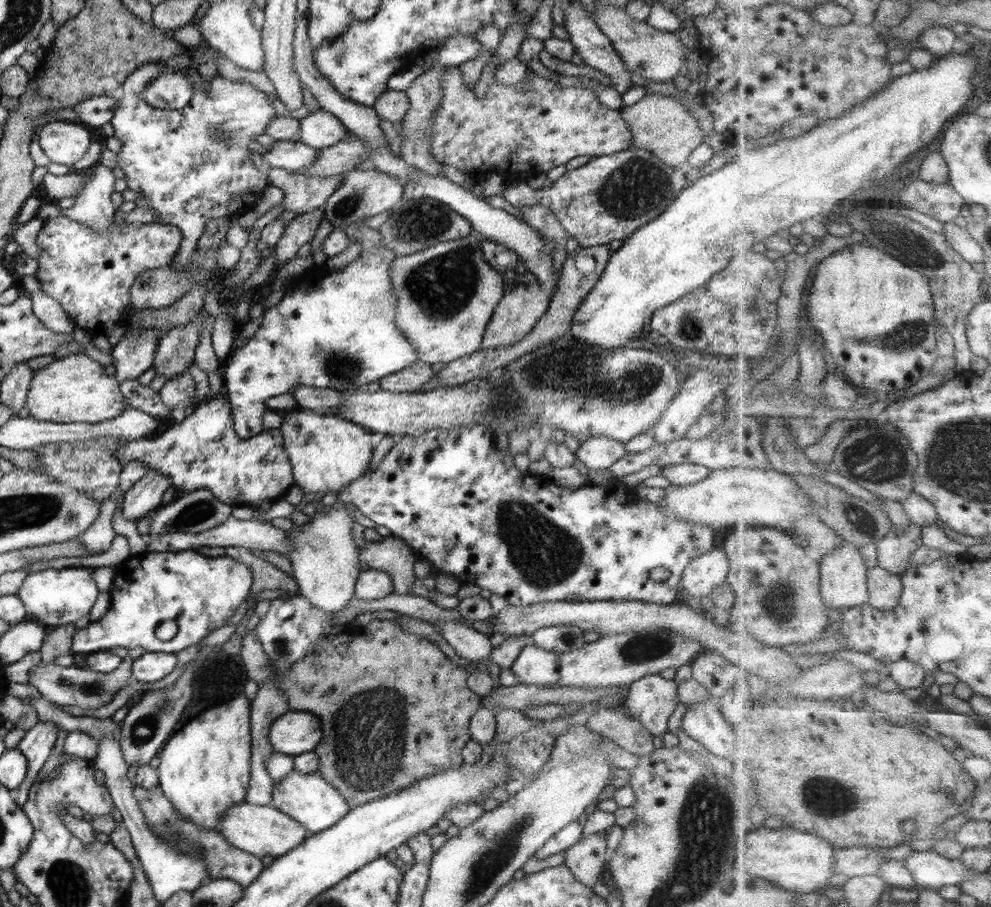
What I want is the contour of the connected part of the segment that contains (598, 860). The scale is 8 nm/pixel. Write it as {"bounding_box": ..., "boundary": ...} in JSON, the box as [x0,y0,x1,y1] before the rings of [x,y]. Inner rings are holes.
{"bounding_box":[562,833,608,888],"boundary":[[[601,833],[592,834],[588,838],[581,838],[574,846],[562,850],[564,853],[564,865],[568,867],[574,876],[582,884],[592,888],[596,882],[600,882],[600,876],[608,862],[608,850],[606,840]]]}

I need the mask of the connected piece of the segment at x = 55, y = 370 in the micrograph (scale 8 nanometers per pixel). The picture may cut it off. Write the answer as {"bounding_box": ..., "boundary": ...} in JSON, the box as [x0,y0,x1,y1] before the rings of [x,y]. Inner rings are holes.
{"bounding_box":[26,352,125,424],"boundary":[[[84,352],[72,354],[66,358],[55,359],[39,371],[34,372],[26,399],[26,408],[30,417],[44,422],[87,422],[96,424],[103,420],[112,420],[122,414],[125,405],[120,392],[120,382],[116,376],[105,372],[106,366],[94,361]]]}

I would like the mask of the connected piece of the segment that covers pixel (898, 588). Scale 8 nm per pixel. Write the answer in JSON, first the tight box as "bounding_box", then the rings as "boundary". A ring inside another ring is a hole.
{"bounding_box":[869,565,905,611],"boundary":[[[878,565],[869,571],[870,603],[876,608],[894,611],[905,593],[903,577]]]}

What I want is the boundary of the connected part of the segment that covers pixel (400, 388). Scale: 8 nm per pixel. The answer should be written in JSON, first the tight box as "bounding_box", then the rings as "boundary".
{"bounding_box":[379,361,435,393],"boundary":[[[418,361],[404,370],[383,376],[379,381],[382,390],[414,393],[426,382],[431,382],[434,377],[435,372],[432,371],[430,364]]]}

